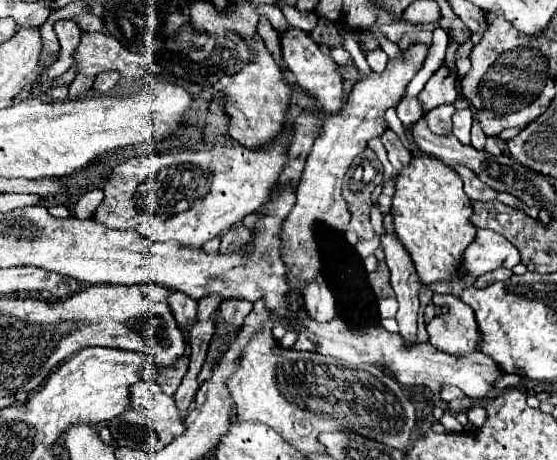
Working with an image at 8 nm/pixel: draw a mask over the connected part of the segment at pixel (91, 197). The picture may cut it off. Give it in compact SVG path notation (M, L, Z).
M94 189L94 191L86 193L86 195L82 195L82 197L78 199L76 207L74 207L74 215L76 215L78 219L88 219L88 217L92 217L94 211L98 209L98 205L102 203L102 199L104 199L104 191L102 191L102 189Z

